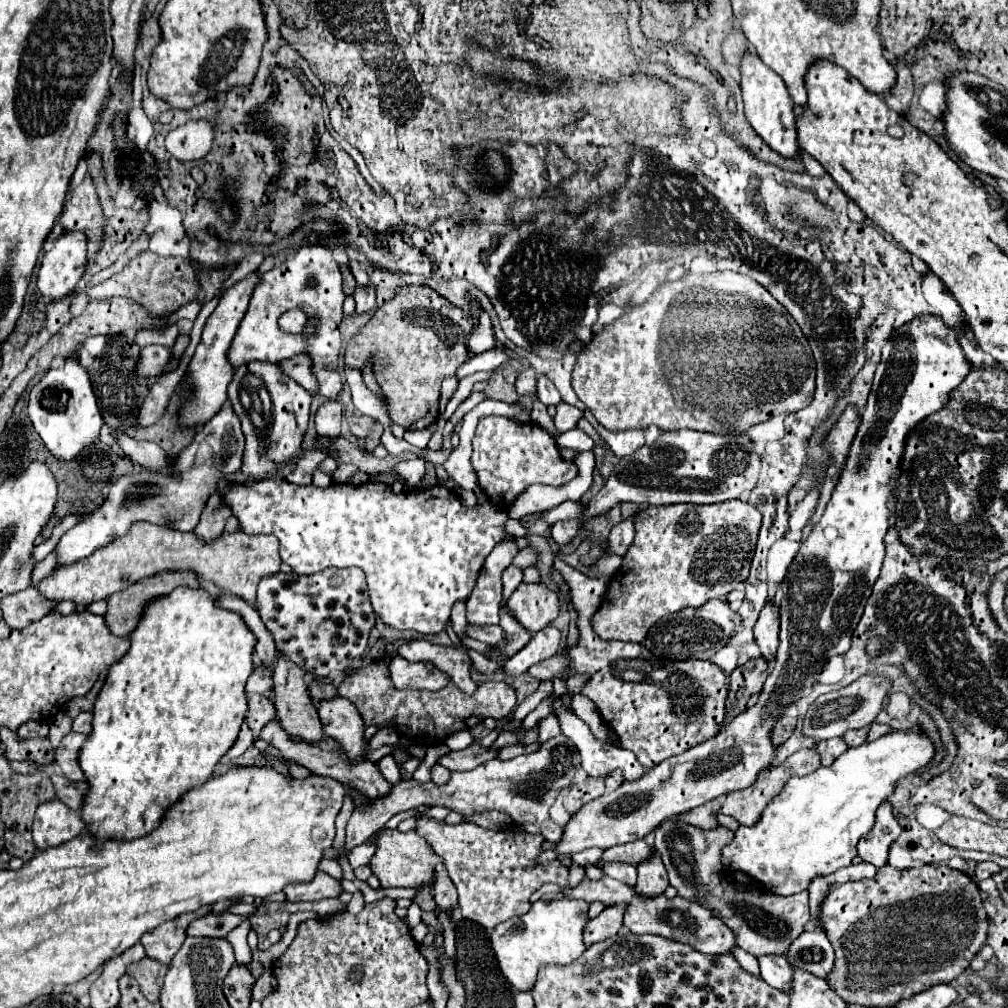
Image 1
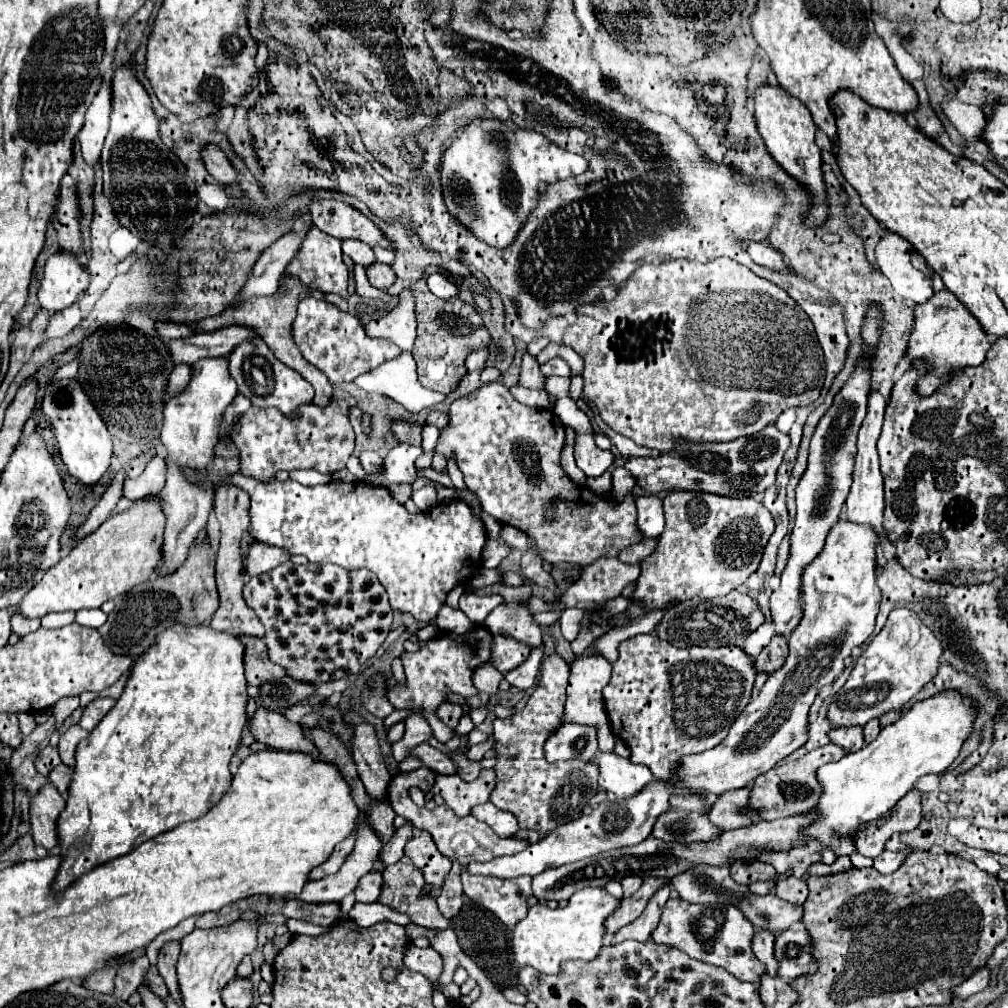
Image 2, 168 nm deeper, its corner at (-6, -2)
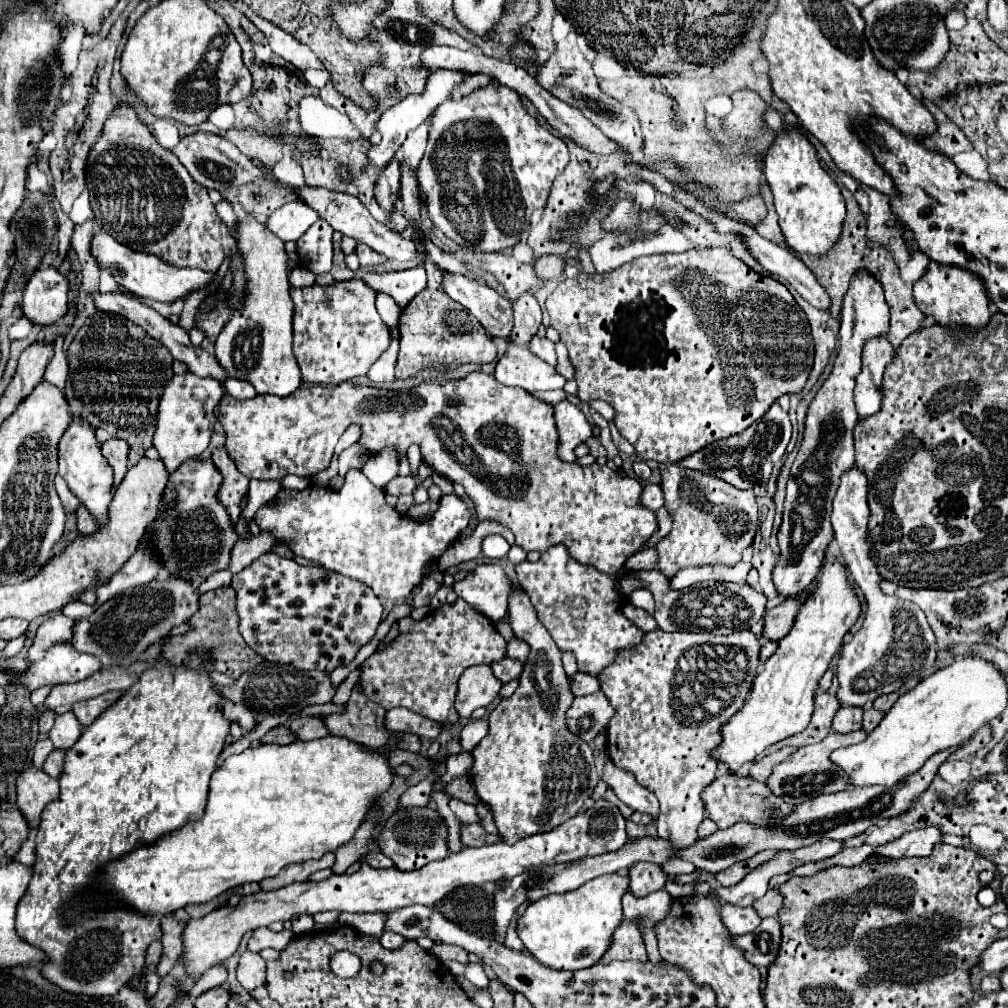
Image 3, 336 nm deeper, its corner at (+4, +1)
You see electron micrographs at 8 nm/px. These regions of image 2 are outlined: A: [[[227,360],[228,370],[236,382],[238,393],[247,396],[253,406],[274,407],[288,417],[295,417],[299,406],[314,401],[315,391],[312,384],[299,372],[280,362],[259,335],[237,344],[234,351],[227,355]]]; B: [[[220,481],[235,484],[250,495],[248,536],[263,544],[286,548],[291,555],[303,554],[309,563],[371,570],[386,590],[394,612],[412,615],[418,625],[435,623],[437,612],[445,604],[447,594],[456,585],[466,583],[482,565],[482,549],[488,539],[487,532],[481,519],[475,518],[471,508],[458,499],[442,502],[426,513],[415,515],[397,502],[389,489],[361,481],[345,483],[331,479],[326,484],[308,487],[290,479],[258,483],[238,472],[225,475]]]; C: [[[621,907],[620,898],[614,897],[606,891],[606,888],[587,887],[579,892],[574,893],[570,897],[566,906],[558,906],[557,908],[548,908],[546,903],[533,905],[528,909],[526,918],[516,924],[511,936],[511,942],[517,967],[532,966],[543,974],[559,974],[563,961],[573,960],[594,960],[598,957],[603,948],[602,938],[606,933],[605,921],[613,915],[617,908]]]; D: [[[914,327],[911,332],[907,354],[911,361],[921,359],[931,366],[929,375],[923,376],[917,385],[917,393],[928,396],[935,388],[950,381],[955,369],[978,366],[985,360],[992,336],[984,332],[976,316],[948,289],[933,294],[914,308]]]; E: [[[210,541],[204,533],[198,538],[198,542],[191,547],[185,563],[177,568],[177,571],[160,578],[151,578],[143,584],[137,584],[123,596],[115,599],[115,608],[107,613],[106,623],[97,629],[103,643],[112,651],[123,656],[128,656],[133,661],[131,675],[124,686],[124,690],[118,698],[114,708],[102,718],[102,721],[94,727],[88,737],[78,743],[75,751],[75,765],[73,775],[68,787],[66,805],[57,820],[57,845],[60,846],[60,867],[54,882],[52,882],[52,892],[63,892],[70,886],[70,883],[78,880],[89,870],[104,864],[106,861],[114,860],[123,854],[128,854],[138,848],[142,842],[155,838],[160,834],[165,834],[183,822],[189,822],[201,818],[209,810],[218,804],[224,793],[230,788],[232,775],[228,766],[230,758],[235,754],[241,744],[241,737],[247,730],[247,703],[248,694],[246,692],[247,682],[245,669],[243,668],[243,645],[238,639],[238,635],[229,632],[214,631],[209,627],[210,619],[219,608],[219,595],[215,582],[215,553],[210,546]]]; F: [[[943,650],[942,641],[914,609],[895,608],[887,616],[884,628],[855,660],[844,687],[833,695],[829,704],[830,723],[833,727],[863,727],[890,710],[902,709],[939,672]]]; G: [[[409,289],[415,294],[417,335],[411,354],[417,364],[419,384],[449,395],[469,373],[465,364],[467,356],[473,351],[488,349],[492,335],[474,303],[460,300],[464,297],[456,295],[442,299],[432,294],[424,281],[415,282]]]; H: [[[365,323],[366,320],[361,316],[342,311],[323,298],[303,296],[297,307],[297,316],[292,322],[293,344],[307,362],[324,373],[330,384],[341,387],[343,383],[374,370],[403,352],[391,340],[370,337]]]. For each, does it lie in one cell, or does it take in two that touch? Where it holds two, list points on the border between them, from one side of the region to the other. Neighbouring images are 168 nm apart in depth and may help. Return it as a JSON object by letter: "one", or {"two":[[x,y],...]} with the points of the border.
{"A":"one","B":"one","C":"one","D":"one","E":{"two":[[208,625],[184,626],[181,623],[174,624],[166,628],[134,662]]},"F":"one","G":"one","H":"one"}

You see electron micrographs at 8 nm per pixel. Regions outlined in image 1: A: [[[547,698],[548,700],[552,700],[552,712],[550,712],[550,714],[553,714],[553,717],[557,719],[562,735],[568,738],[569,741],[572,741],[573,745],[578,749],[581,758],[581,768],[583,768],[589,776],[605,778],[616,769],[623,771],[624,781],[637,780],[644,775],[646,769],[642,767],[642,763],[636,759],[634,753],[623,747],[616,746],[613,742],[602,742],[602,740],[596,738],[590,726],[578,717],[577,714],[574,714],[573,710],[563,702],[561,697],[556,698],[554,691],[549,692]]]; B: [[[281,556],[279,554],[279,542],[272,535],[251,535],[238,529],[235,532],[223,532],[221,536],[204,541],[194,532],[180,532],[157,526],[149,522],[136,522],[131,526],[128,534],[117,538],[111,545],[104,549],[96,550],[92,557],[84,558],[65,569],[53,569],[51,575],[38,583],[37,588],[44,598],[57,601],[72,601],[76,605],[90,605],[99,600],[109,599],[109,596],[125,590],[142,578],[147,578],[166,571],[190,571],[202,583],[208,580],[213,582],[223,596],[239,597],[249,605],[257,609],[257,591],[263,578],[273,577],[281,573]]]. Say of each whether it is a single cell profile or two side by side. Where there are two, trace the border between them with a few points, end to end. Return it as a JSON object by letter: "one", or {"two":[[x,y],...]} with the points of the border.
{"A":"one","B":"one"}

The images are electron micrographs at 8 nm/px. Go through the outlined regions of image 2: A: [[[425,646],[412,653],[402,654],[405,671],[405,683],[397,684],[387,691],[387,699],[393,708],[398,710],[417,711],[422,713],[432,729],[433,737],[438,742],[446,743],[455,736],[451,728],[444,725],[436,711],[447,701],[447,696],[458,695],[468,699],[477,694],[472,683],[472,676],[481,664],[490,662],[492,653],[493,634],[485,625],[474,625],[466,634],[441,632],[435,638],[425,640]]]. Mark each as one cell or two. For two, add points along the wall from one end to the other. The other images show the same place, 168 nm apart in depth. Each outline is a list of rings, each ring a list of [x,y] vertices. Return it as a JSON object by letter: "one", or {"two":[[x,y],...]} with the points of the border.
{"A":"one"}

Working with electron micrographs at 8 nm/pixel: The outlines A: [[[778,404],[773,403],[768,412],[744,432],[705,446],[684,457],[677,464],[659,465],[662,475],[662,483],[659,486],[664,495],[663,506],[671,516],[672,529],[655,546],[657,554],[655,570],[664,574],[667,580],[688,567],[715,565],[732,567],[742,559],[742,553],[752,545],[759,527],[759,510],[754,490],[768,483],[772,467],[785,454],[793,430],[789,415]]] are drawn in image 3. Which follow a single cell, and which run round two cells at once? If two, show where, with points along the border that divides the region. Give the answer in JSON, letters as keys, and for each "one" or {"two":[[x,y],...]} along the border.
{"A":{"two":[[676,464],[684,468],[711,473],[736,488],[750,488],[753,490]]}}

